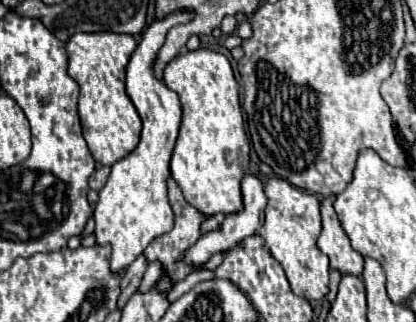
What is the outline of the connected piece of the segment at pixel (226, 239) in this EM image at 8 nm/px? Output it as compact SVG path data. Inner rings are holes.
M245 174L243 182L241 182L241 194L243 194L243 208L241 208L241 212L227 214L219 230L213 230L213 232L207 232L205 236L201 236L201 238L197 240L197 244L191 246L191 248L185 252L185 262L189 262L189 264L203 264L203 262L207 262L215 252L231 250L233 246L237 246L237 242L241 242L243 238L255 234L255 232L263 226L263 210L265 210L267 198L265 198L261 180L255 178L255 176L251 176L251 174Z

